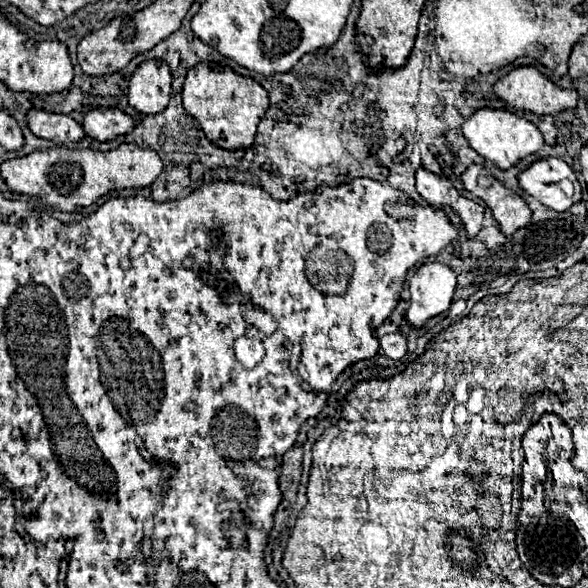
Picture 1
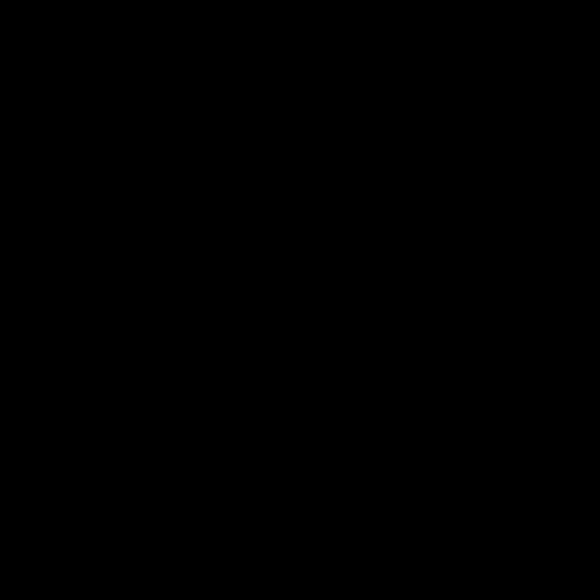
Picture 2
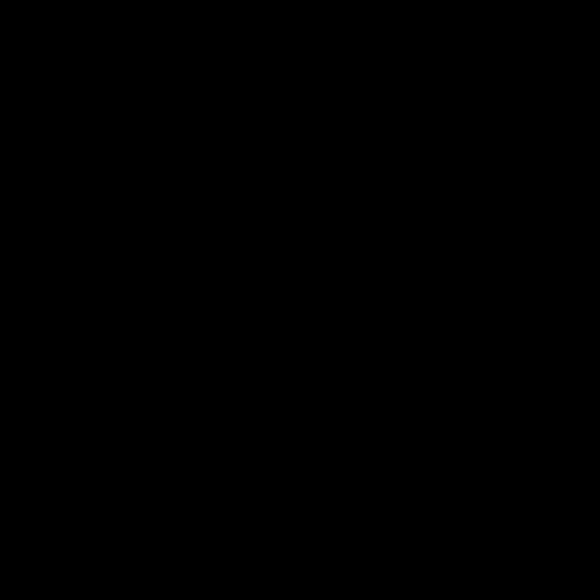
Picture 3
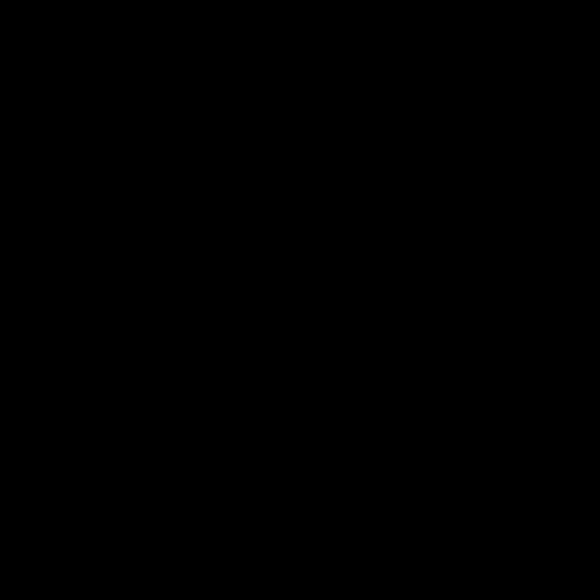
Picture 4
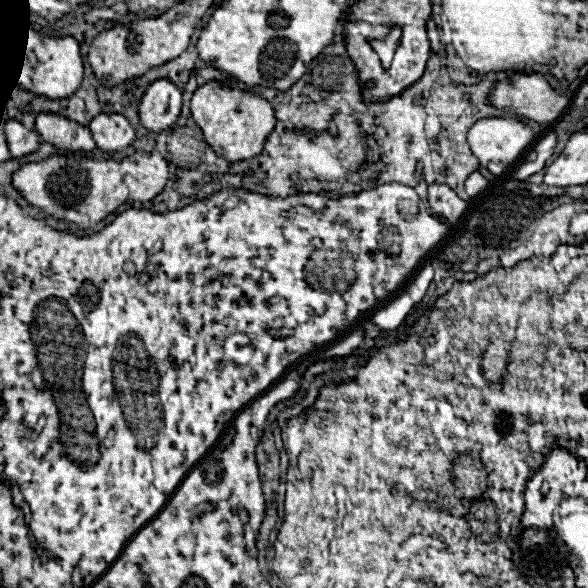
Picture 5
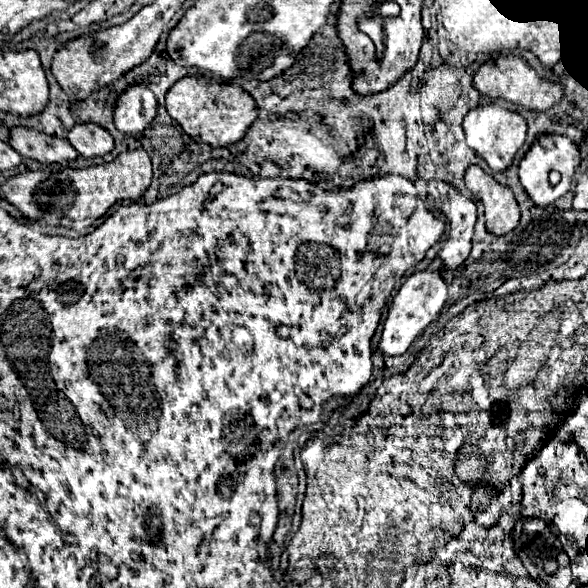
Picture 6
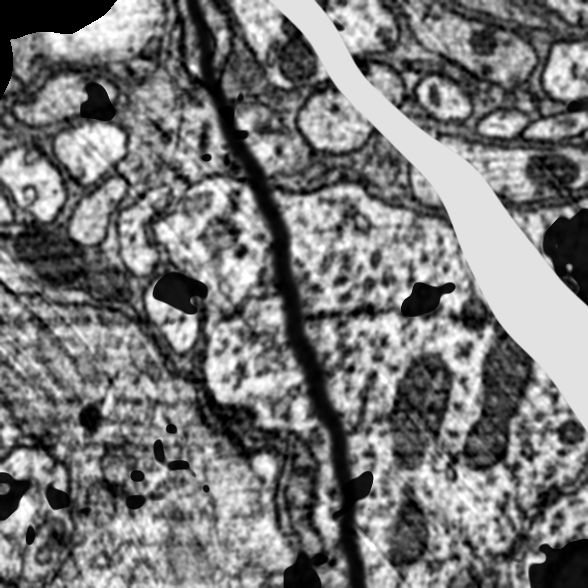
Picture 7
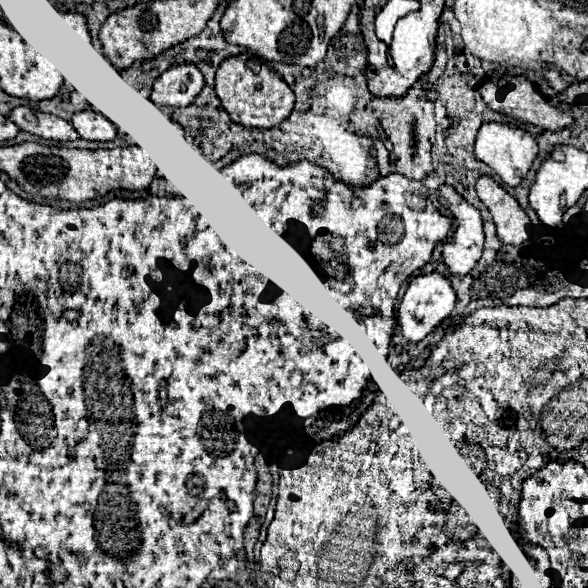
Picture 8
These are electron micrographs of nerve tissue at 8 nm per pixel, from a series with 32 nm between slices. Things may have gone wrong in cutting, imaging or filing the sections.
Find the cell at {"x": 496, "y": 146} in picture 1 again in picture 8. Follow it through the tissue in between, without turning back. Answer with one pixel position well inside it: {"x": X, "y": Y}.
{"x": 510, "y": 152}

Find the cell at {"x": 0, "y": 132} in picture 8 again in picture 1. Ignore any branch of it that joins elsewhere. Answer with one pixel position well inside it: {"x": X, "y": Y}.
{"x": 6, "y": 132}

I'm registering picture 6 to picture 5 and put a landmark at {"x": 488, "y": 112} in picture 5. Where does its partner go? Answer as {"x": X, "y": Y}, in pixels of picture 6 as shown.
{"x": 480, "y": 98}

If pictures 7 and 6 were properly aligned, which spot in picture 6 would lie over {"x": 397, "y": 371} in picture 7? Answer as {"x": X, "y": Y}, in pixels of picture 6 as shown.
{"x": 150, "y": 350}

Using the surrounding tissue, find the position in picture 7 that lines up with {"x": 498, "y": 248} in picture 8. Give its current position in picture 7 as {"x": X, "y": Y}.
{"x": 104, "y": 251}

